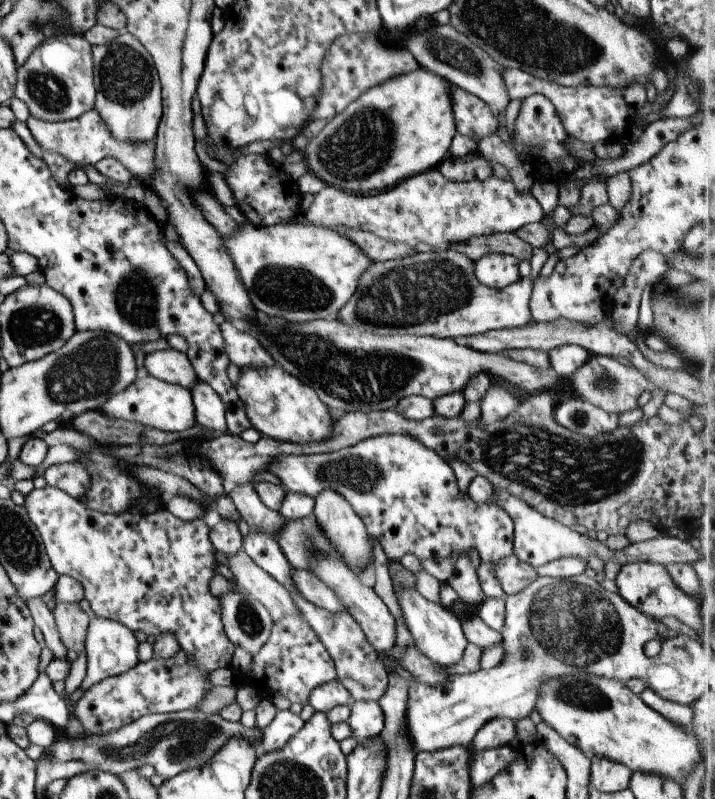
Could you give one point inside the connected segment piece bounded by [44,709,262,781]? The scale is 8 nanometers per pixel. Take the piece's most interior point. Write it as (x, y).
(173, 743)

